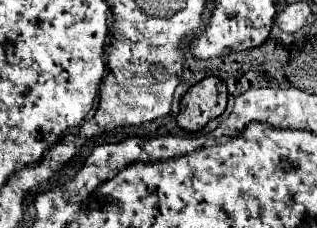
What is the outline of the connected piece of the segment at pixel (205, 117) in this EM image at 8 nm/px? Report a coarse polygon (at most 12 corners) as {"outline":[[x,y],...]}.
{"outline":[[194,84],[180,100],[178,124],[198,132],[226,108],[226,84]]}

